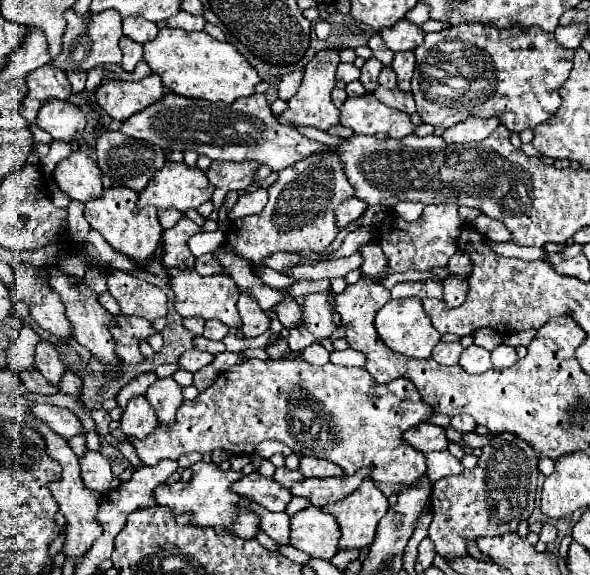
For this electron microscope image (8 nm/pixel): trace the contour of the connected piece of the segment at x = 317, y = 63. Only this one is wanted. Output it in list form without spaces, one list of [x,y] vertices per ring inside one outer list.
[[[322,49],[316,53],[316,57],[306,65],[304,69],[304,79],[298,89],[298,93],[288,101],[288,109],[278,117],[280,123],[284,125],[306,125],[306,127],[316,127],[316,129],[330,129],[332,125],[338,123],[340,111],[332,103],[332,89],[336,85],[336,67],[340,63],[340,55],[336,49]]]

